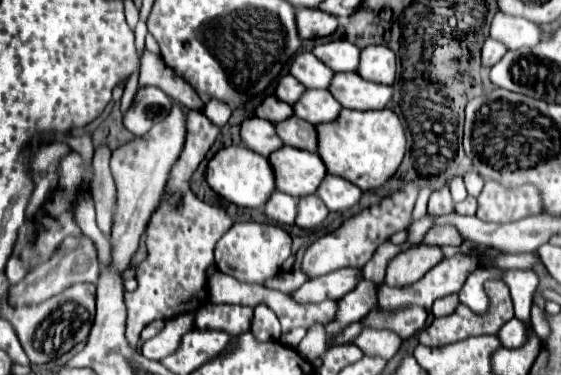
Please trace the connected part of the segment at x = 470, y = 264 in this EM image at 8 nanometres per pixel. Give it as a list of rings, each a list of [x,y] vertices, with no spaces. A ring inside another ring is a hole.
[[[456,254],[452,258],[444,258],[440,264],[436,264],[434,268],[428,271],[426,276],[422,276],[418,282],[414,282],[414,286],[402,286],[402,290],[392,288],[392,286],[380,286],[378,288],[378,304],[384,310],[390,308],[398,308],[398,306],[406,306],[406,304],[418,304],[422,308],[432,308],[432,302],[436,298],[460,292],[460,288],[464,286],[466,278],[470,272],[476,270],[476,266],[480,266],[480,260],[476,256],[464,256],[464,254]]]

